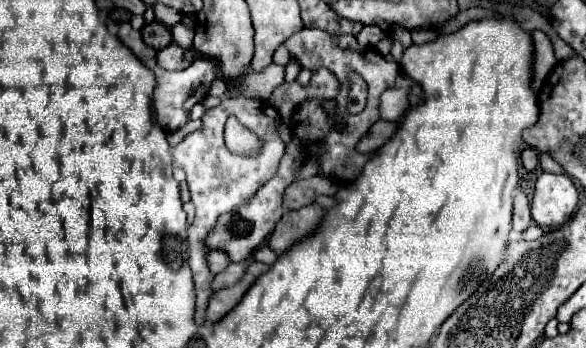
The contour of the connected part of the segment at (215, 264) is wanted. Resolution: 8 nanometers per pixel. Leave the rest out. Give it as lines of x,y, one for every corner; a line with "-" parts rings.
211,251
209,255
207,255
207,261
209,261
209,269
217,275
217,273
221,273
221,271
225,271
227,269
227,265
231,263
231,259
227,257
227,253
225,251

